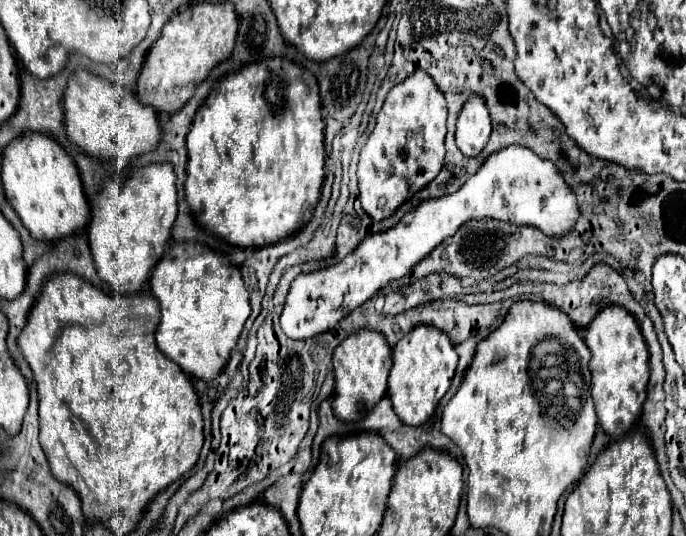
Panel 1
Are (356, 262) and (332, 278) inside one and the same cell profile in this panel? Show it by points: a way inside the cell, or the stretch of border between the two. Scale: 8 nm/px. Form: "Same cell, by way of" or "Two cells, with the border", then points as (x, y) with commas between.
Same cell, by way of (354, 274)

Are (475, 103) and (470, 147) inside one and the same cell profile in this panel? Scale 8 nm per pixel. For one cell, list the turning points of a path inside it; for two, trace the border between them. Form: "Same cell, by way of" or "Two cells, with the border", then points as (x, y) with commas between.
Same cell, by way of (477, 127), (463, 144)

